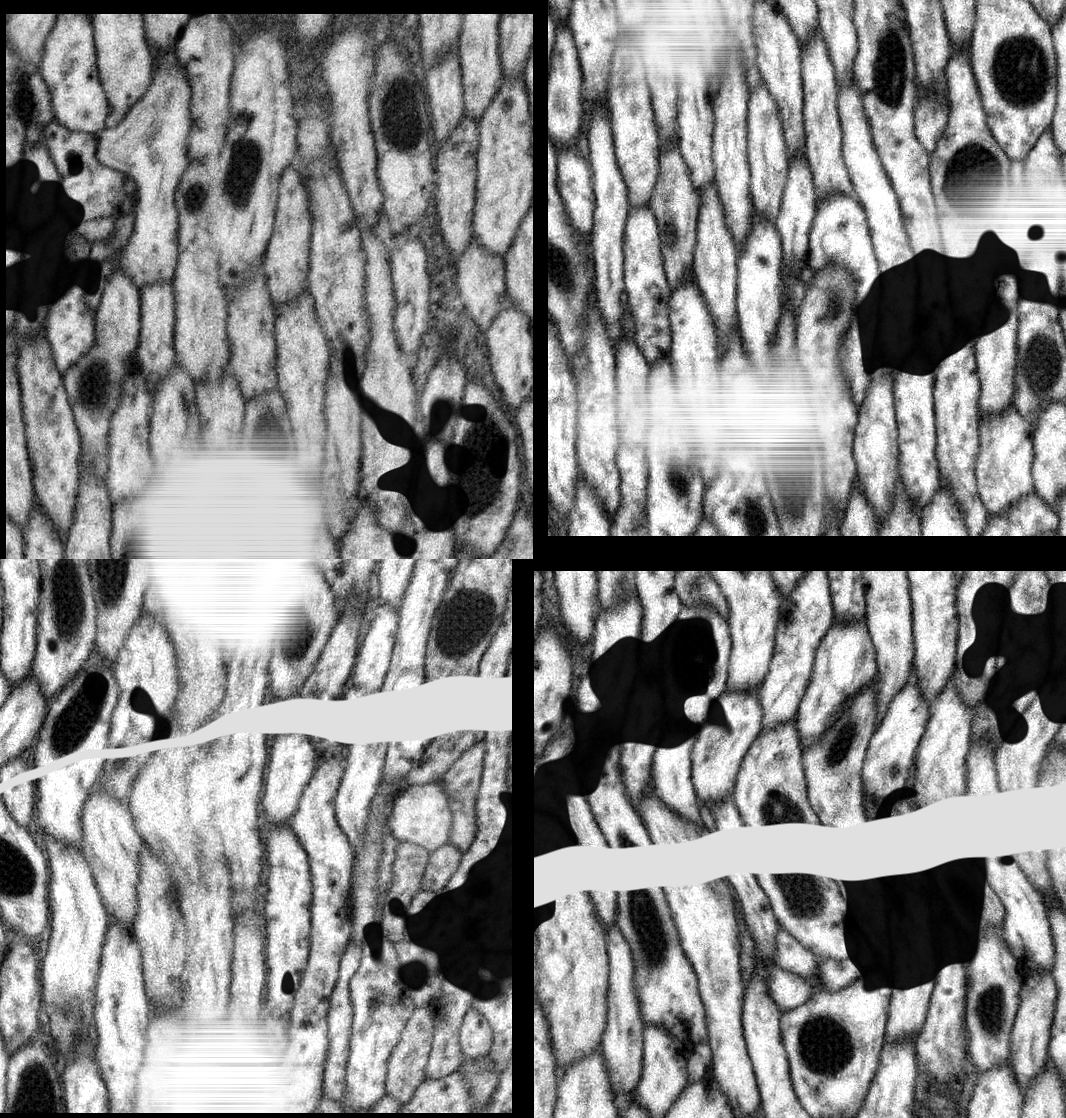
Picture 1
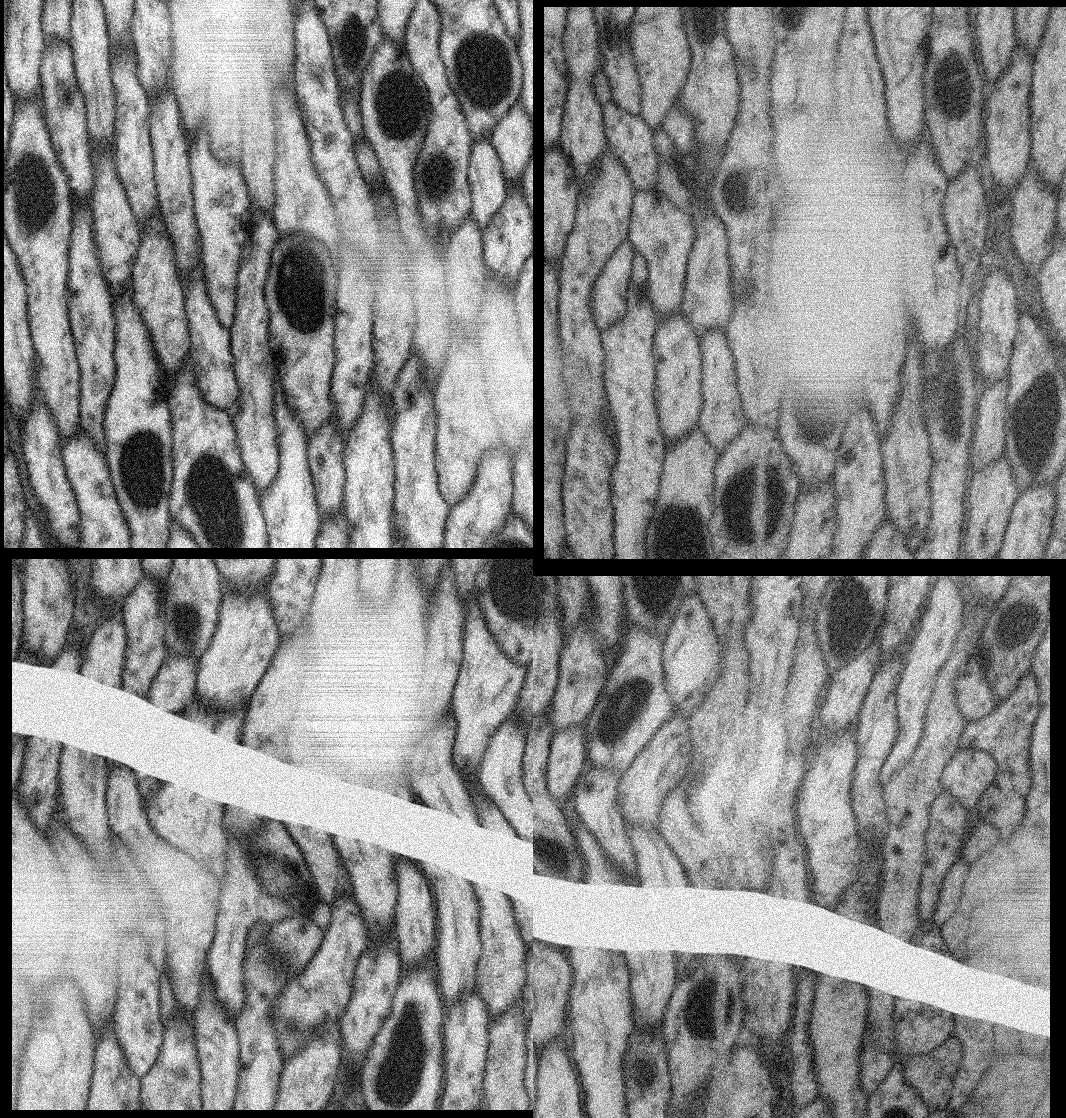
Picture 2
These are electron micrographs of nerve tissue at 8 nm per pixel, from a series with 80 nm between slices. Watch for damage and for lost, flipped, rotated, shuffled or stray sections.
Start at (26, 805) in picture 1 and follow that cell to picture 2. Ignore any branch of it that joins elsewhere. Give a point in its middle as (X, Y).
(566, 754)

